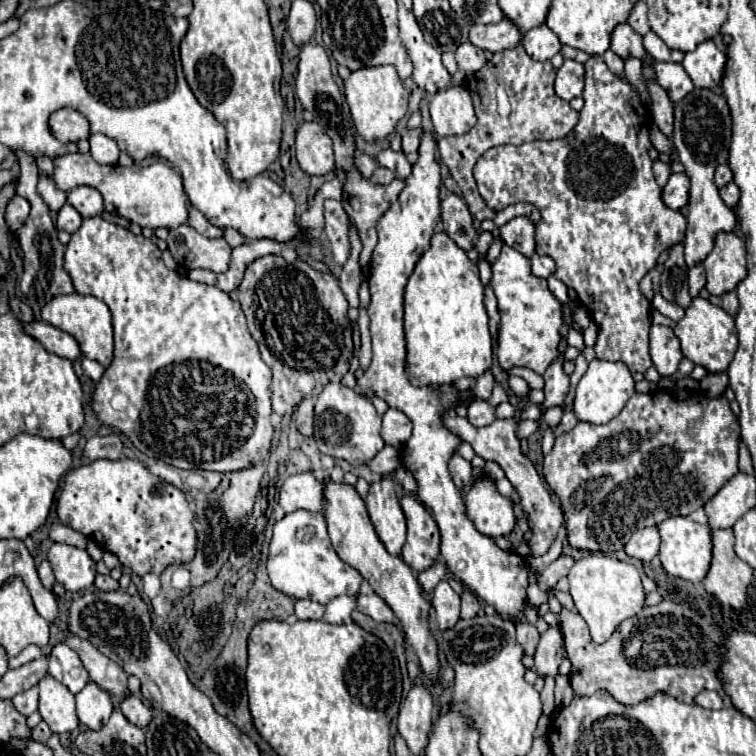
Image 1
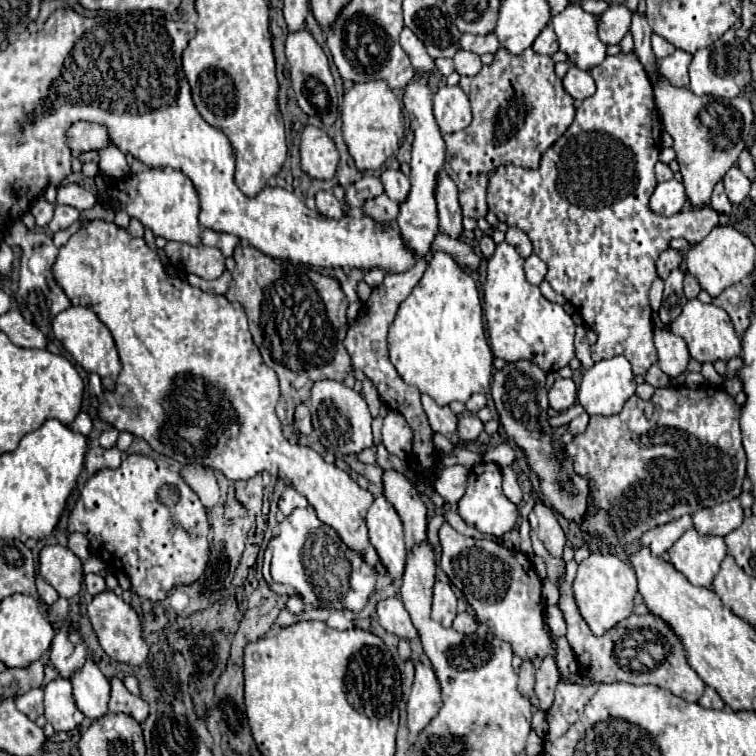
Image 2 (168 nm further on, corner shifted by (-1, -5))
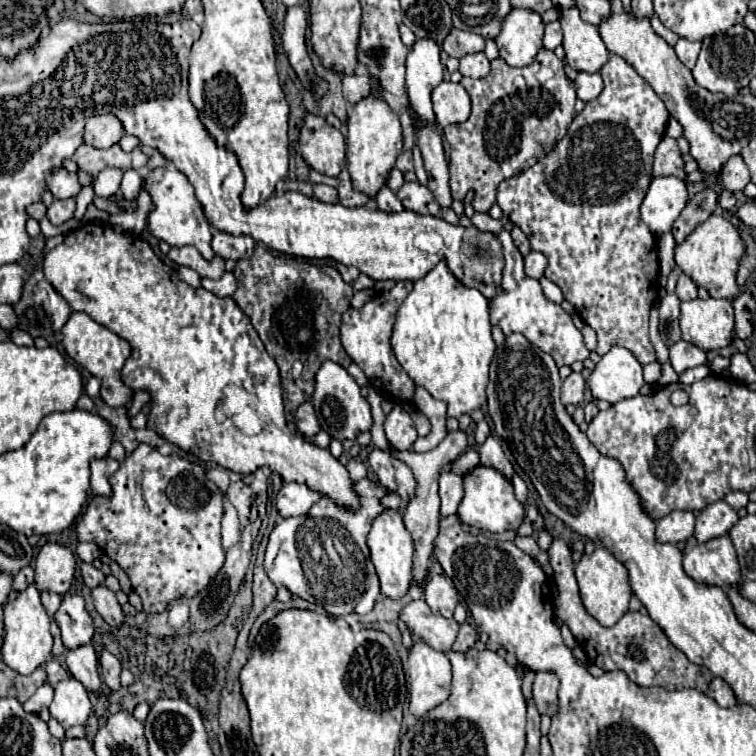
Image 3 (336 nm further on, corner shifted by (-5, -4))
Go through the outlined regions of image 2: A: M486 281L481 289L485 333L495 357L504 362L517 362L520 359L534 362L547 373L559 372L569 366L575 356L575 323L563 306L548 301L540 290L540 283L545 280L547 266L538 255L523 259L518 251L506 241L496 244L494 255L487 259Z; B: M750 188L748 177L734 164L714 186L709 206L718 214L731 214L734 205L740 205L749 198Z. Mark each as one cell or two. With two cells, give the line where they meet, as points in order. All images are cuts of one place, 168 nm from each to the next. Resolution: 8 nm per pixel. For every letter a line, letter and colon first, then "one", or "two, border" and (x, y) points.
A: two, border (525, 259), (523, 264), (525, 278), (538, 286)
B: two, border (721, 181), (725, 195), (733, 205)

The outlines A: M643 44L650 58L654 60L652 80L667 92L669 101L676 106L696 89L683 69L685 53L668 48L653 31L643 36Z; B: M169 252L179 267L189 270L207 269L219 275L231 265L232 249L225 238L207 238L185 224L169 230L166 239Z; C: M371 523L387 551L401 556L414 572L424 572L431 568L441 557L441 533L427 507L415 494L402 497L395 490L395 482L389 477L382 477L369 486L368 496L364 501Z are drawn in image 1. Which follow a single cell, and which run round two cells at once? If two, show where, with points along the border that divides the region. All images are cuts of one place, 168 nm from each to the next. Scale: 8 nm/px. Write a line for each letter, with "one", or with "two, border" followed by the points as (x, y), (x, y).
A: two, border (654, 61), (668, 61), (681, 63)
B: one
C: two, border (400, 496), (400, 507), (404, 514), (406, 528), (405, 541), (400, 554)

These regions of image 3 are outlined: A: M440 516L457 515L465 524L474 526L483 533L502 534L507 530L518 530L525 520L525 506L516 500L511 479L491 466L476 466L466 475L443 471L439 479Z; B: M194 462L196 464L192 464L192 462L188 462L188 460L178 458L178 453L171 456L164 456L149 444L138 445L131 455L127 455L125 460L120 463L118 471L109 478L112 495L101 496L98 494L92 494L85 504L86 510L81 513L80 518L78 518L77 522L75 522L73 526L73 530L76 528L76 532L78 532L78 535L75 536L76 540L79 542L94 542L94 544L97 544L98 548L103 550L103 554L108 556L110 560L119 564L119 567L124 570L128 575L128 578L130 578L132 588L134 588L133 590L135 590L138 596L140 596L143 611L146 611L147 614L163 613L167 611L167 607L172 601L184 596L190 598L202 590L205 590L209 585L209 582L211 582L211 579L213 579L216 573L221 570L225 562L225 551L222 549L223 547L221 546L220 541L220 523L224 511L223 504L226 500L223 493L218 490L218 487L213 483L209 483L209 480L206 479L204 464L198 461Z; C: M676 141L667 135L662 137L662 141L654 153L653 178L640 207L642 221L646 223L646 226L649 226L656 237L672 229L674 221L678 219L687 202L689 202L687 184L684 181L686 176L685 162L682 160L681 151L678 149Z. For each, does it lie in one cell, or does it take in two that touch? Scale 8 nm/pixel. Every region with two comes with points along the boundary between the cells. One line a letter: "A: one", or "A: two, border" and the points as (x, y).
A: two, border (463, 475), (464, 493), (457, 506), (457, 514)
B: one
C: two, border (653, 177), (675, 175), (683, 179)

